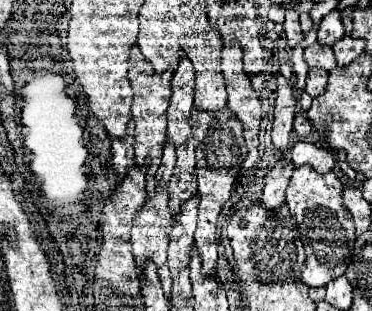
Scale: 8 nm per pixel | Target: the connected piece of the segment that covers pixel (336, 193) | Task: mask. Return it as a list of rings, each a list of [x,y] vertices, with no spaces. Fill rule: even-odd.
[[[310,165],[298,167],[292,173],[286,189],[286,205],[298,221],[300,239],[306,249],[306,263],[302,267],[302,283],[308,287],[324,287],[328,281],[344,275],[356,241],[354,221],[348,209],[342,207],[342,183],[330,173],[316,173]]]

